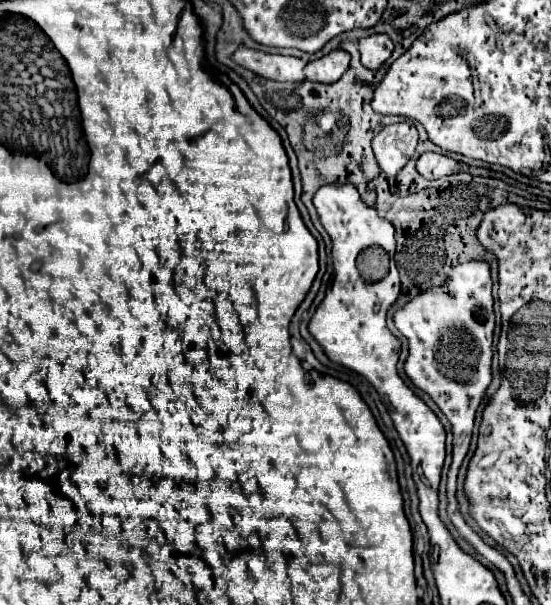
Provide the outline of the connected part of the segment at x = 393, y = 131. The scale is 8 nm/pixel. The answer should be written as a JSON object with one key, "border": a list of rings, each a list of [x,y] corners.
{"border":[[[394,123],[386,125],[372,141],[374,155],[378,159],[380,169],[394,177],[414,155],[418,145],[418,131],[412,123]]]}

